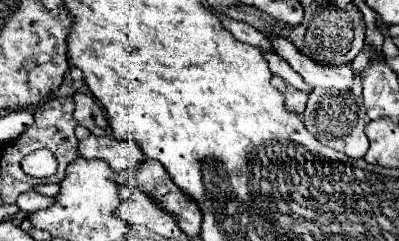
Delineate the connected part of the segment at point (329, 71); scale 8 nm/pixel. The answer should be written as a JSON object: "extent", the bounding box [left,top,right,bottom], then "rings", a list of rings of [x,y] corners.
{"extent":[268,34,352,92],"rings":[[[276,34],[268,36],[268,42],[272,42],[272,48],[280,58],[284,58],[310,86],[322,86],[322,88],[336,88],[340,92],[350,88],[352,82],[352,68],[350,66],[324,66],[296,50],[292,42],[286,38],[280,38]]]}

